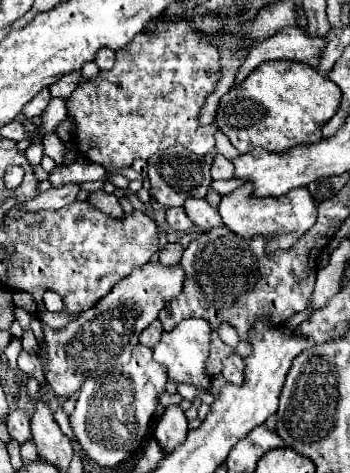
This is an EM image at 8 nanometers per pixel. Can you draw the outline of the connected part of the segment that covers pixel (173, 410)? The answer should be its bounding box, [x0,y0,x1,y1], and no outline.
[154,406,188,452]

